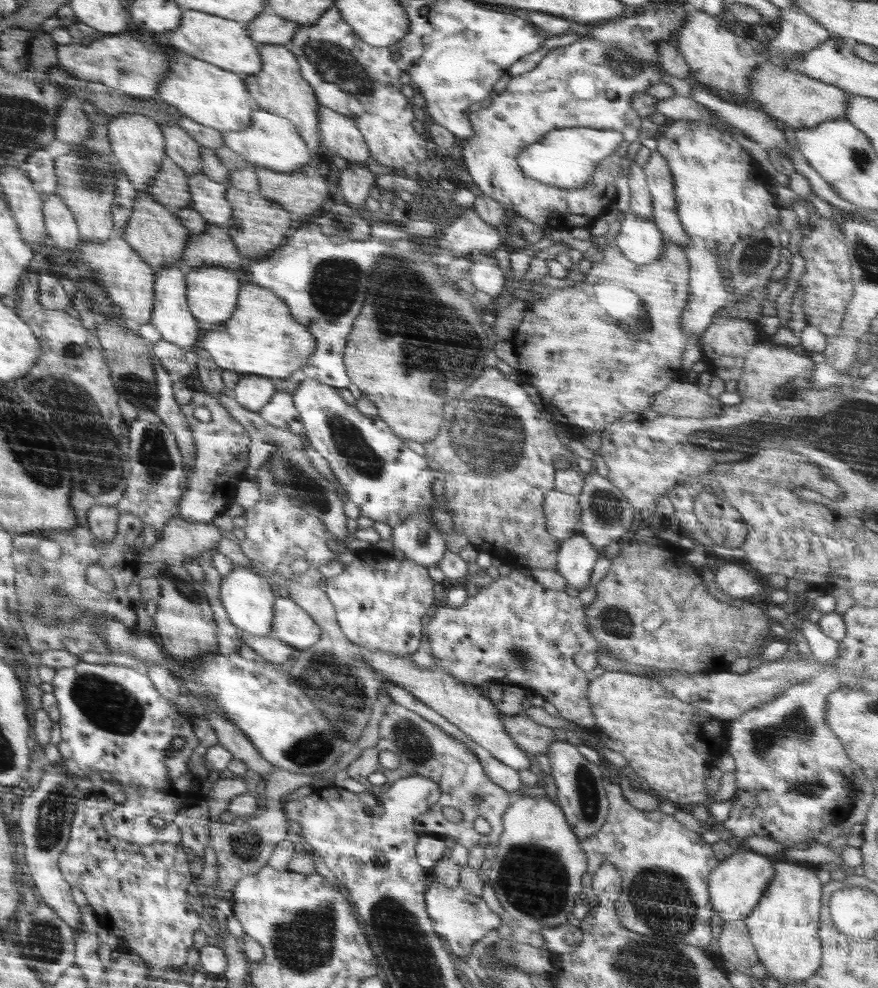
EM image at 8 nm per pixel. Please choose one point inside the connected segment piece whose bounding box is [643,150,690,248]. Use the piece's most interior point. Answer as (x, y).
(660, 181)

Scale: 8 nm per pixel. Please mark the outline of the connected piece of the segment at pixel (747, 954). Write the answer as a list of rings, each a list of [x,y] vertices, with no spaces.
[[[744,920],[724,921],[718,945],[718,953],[736,966],[751,967],[759,963]]]

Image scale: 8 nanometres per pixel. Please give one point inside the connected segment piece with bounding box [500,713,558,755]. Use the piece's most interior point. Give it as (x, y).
(532, 737)

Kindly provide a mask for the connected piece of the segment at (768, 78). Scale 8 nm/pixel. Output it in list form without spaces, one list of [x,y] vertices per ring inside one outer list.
[[[761,61],[753,73],[750,84],[752,100],[760,102],[764,114],[772,115],[790,128],[814,128],[828,120],[847,119],[847,107],[851,94],[840,87],[826,84],[798,72],[780,69],[770,62]]]

